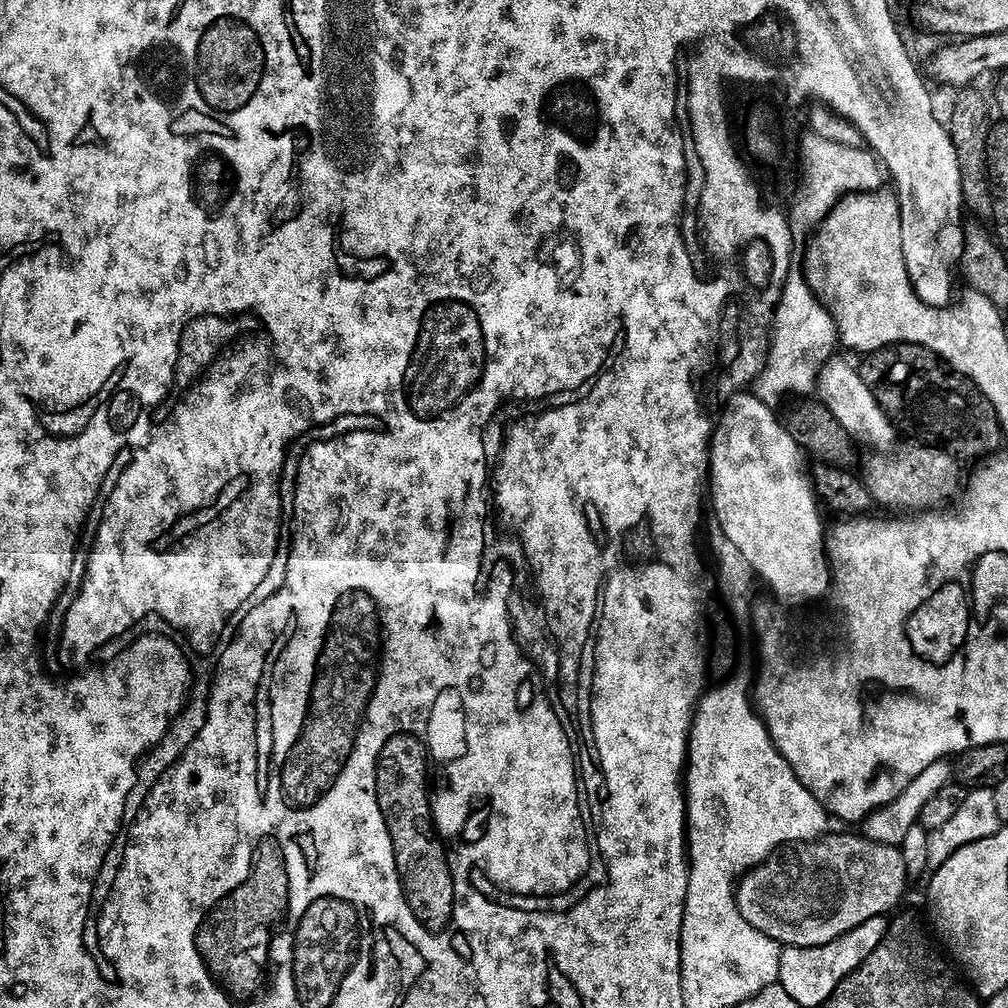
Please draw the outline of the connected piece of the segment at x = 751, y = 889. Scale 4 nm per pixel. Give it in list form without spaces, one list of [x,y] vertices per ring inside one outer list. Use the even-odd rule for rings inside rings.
[[[860,834],[832,835],[789,842],[739,877],[736,905],[742,918],[775,944],[784,948],[826,946],[862,922],[888,916],[891,908],[899,906],[904,886],[910,882],[903,851],[870,842]]]

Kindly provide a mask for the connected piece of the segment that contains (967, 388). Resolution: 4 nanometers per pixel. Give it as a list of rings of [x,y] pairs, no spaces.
[[[888,344],[885,348],[869,351],[865,356],[868,357],[865,358],[864,365],[861,363],[858,368],[860,377],[864,379],[866,386],[874,394],[874,398],[878,402],[880,409],[888,415],[888,419],[892,421],[893,425],[895,425],[903,435],[905,432],[906,435],[912,436],[908,438],[915,438],[917,441],[923,442],[933,448],[942,448],[949,456],[959,458],[961,461],[963,461],[962,459],[970,460],[974,456],[980,456],[979,458],[985,457],[987,454],[995,453],[997,449],[1003,445],[1000,443],[1006,440],[1006,433],[1000,429],[1000,419],[996,417],[996,411],[992,403],[985,398],[982,390],[978,390],[978,386],[969,376],[964,376],[962,373],[956,371],[955,368],[951,368],[937,352],[932,352],[929,348],[921,344]]]

